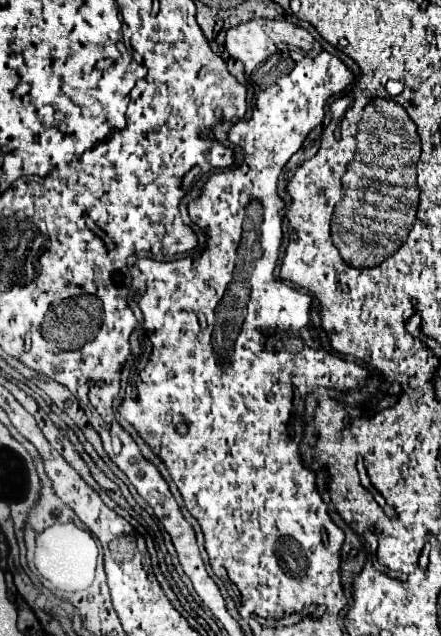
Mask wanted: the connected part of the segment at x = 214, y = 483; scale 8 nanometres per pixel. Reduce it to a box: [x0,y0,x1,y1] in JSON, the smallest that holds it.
[119,19,371,619]

